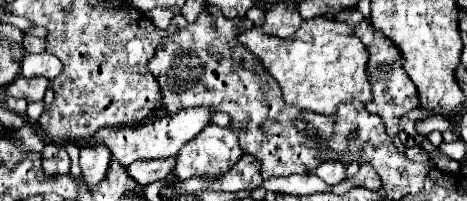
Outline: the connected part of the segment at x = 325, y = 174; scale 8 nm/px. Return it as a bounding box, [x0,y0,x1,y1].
[315,160,347,184]

